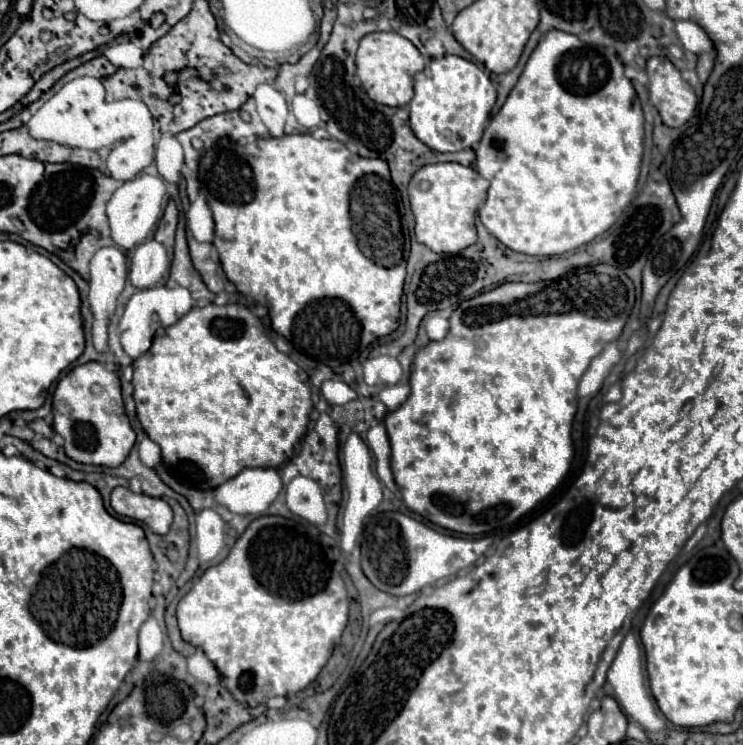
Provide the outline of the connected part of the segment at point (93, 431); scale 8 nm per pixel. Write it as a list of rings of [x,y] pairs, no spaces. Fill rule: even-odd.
[[[99,362],[79,364],[69,374],[65,374],[59,380],[55,394],[53,394],[53,430],[65,438],[65,446],[63,446],[65,454],[69,458],[73,458],[75,462],[95,464],[95,466],[119,466],[135,444],[135,432],[133,432],[129,418],[125,416],[125,408],[123,408],[119,376],[111,370],[107,370]]]

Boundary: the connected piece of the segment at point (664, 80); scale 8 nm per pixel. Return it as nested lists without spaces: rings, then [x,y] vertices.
[[[653,56],[647,60],[649,98],[659,110],[663,124],[679,128],[689,122],[697,108],[697,96],[693,88],[681,78],[679,70],[669,58]]]

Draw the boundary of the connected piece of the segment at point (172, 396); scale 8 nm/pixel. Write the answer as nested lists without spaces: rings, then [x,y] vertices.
[[[207,304],[207,306],[195,306],[195,308],[191,308],[191,312],[185,314],[179,322],[175,322],[169,328],[159,330],[157,336],[153,338],[153,346],[143,356],[139,356],[133,362],[132,366],[133,400],[135,400],[135,406],[137,406],[139,422],[145,428],[147,436],[155,444],[159,444],[161,456],[163,456],[163,462],[165,462],[169,474],[175,476],[181,484],[185,484],[189,488],[213,490],[215,486],[219,486],[219,484],[227,482],[229,478],[233,478],[235,474],[239,474],[243,468],[279,468],[281,464],[285,464],[287,460],[291,460],[295,444],[307,432],[309,412],[313,408],[309,382],[301,380],[301,376],[299,376],[301,368],[287,354],[281,354],[275,348],[275,344],[263,334],[259,318],[251,310],[247,310],[245,306],[239,306],[239,304],[225,304],[225,306]]]

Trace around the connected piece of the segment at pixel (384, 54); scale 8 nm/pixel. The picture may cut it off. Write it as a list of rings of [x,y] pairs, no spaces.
[[[373,32],[367,34],[357,50],[357,76],[367,96],[385,106],[405,106],[413,98],[413,76],[423,70],[425,60],[421,52],[397,32]]]

